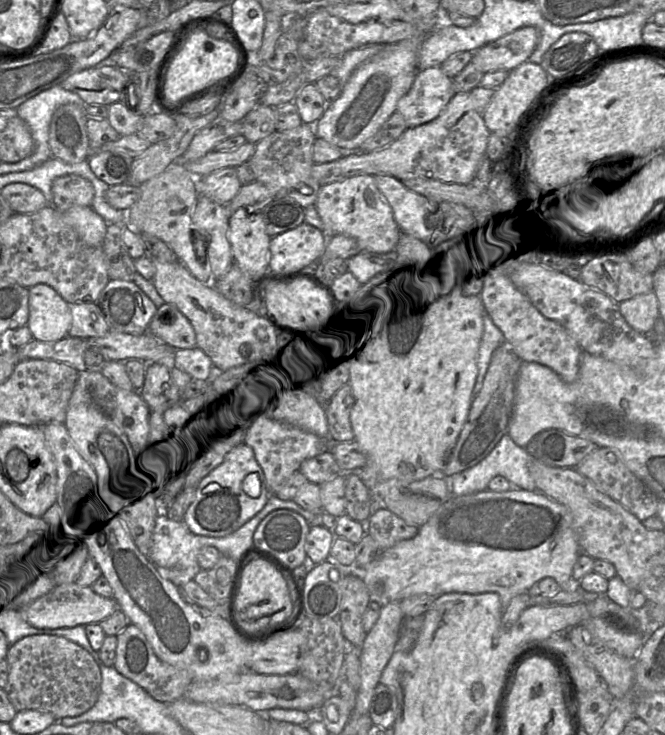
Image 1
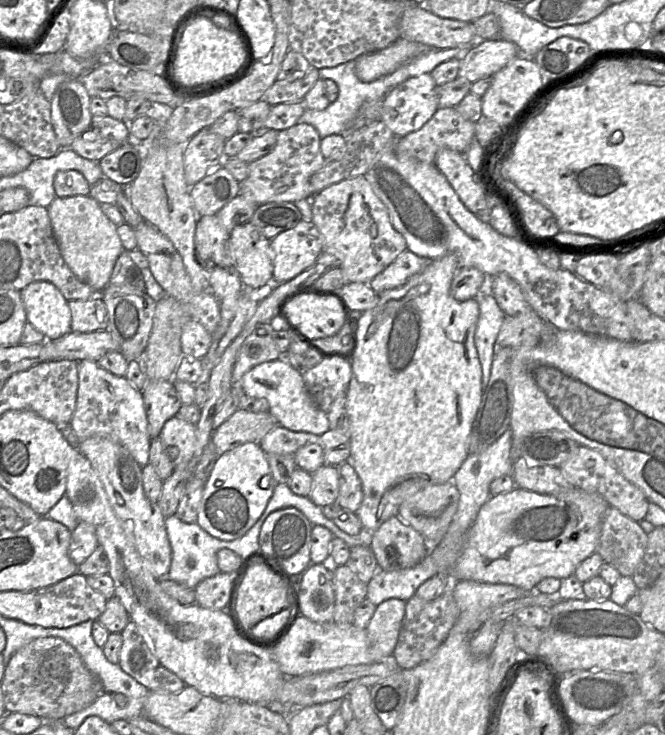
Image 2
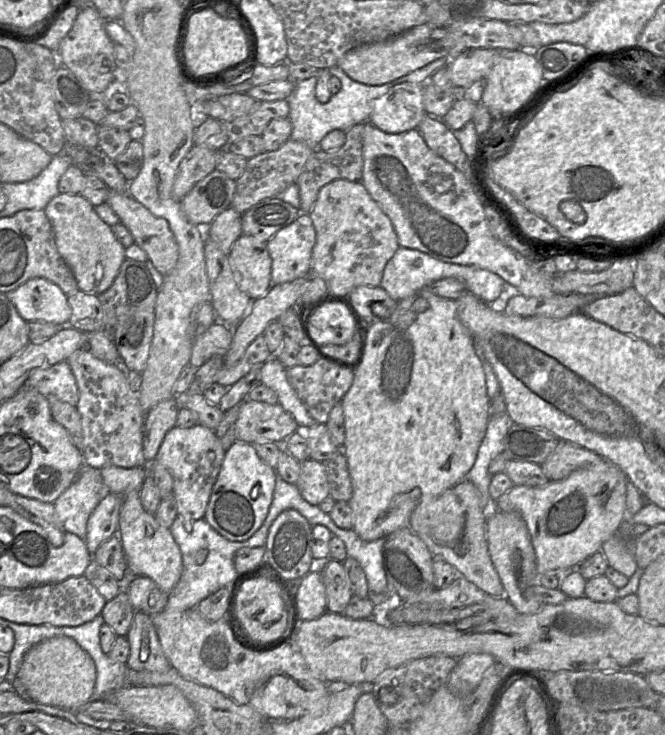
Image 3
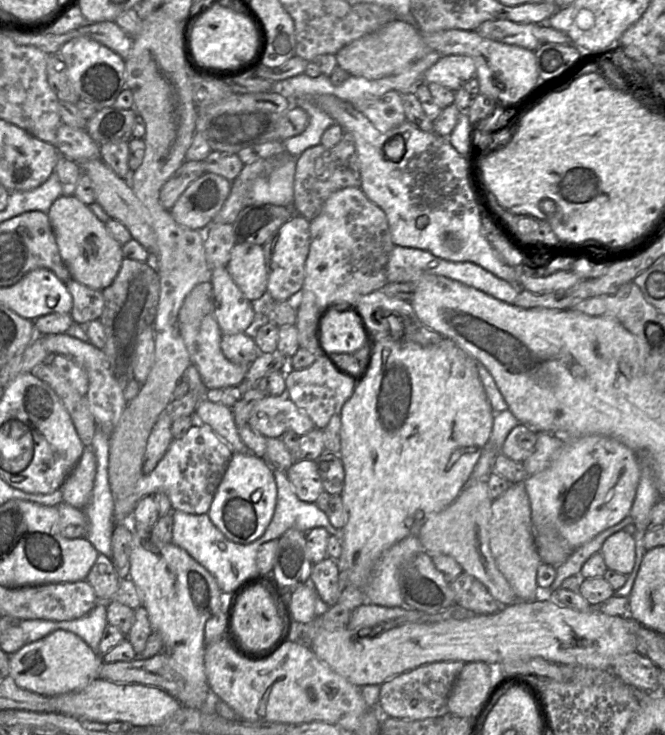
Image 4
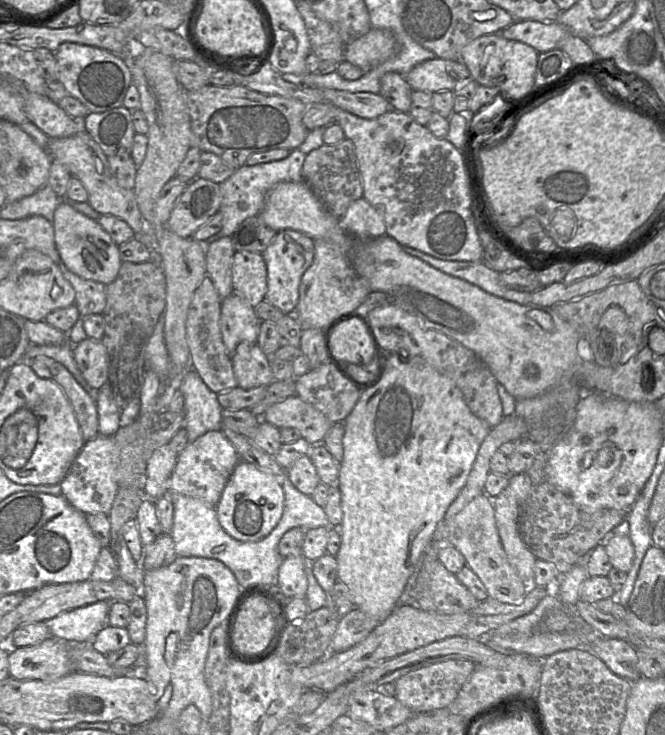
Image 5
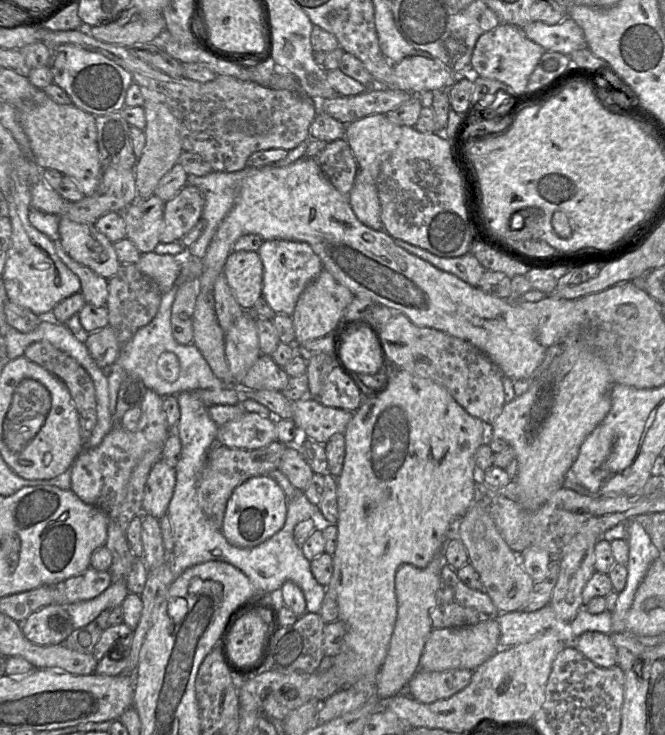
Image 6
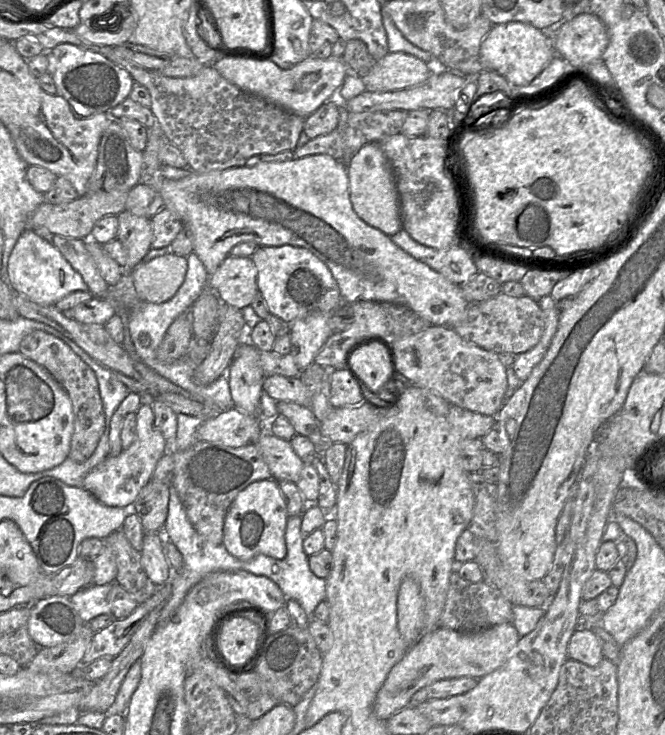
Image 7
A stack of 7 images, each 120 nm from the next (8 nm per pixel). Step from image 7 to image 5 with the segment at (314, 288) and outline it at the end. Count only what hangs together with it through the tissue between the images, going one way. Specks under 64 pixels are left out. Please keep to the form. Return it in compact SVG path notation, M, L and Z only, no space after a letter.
M281 230L275 234L272 242L261 254L267 266L266 300L280 309L284 315L294 315L301 278L314 259L314 240L299 231Z

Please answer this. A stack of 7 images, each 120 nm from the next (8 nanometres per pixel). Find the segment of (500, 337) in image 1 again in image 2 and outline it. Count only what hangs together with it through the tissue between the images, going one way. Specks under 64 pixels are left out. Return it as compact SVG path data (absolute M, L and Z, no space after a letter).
M482 292L477 299L480 313L474 341L482 367L481 387L482 393L484 393L490 379L494 345L504 322L505 314L492 294Z

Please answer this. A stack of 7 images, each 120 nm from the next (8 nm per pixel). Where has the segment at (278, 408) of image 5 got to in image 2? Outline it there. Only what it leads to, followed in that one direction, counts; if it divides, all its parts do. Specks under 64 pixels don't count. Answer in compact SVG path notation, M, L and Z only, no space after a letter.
M238 409L211 436L218 455L248 442L259 443L279 425L269 412L254 413Z

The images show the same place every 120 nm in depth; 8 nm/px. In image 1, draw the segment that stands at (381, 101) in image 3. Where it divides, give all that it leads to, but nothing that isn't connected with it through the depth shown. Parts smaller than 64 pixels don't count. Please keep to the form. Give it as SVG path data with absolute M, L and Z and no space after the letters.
M440 67L418 70L409 91L399 99L396 111L403 116L408 128L420 126L435 119L454 94L452 78Z

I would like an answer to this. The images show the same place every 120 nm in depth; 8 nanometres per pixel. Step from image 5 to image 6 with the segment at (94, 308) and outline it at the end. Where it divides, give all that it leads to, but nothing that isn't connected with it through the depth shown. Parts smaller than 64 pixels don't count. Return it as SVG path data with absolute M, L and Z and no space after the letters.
M60 239L53 242L58 257L79 278L80 293L84 296L85 302L98 308L105 307L108 298L108 280L74 261L64 250Z

